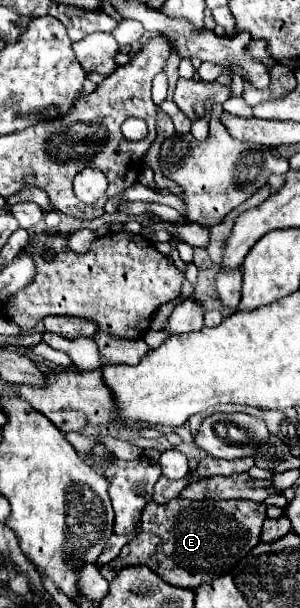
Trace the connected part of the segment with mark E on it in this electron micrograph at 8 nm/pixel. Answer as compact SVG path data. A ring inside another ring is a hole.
M179 498L163 506L149 502L141 516L141 532L123 546L113 562L101 566L103 578L111 582L123 566L145 564L167 584L181 588L195 590L203 582L213 580L251 552L261 540L261 526L267 518L267 506L263 502L241 500L241 506L235 506L237 502L231 500L227 504L229 506L179 506Z

